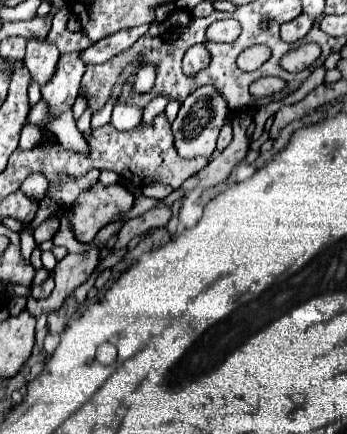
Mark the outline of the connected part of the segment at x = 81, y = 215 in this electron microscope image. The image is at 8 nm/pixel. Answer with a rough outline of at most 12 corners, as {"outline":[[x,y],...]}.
{"outline":[[96,183],[70,211],[76,239],[90,243],[134,195],[114,183]]}

